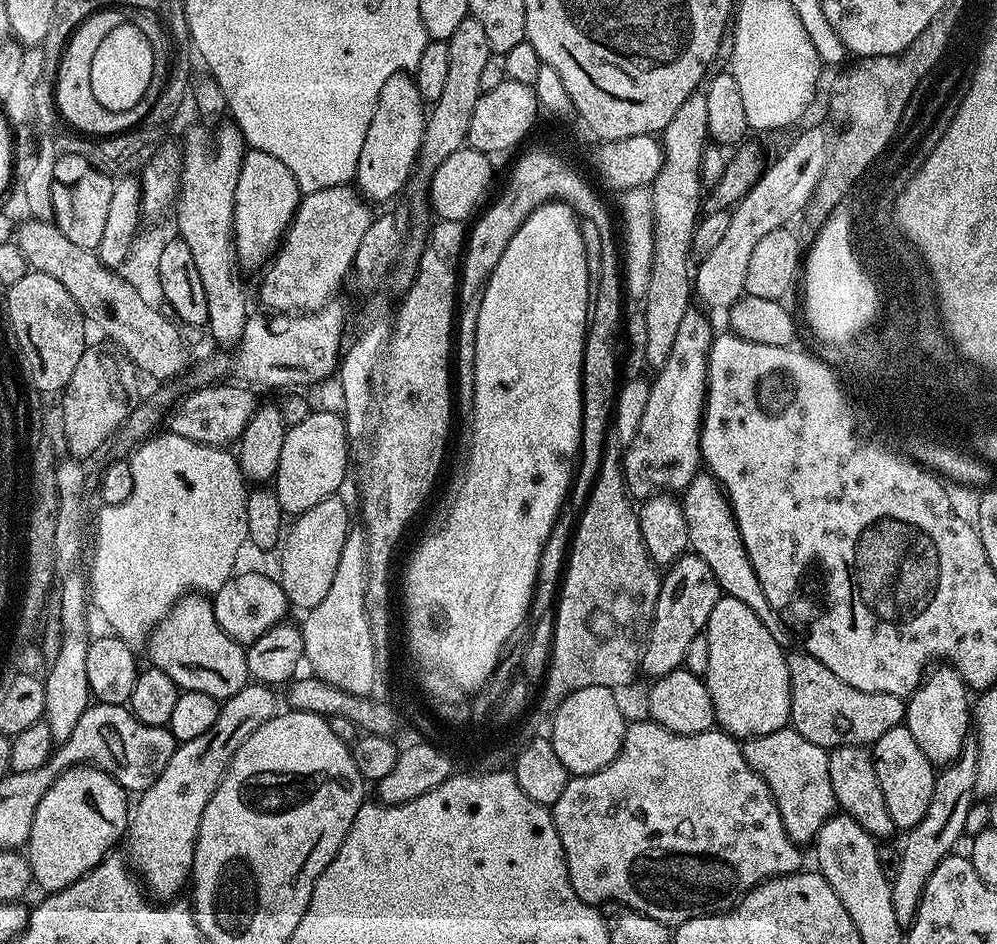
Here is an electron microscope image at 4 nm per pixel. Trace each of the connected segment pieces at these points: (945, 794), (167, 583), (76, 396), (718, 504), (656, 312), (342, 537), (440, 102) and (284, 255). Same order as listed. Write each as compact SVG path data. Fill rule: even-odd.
M965 743L960 756L953 764L945 764L937 771L934 782L934 794L930 794L930 806L926 806L926 814L922 814L922 822L918 826L907 829L904 844L899 845L900 861L898 874L892 879L892 897L894 898L894 914L902 926L914 922L916 911L920 905L922 894L926 890L926 882L930 882L930 874L938 867L942 858L953 855L960 836L965 835L966 814L970 814L974 803L974 782L977 769L978 750L975 743Z
M167 430L153 434L146 440L135 445L132 456L127 457L130 466L130 494L122 502L103 505L96 516L96 529L92 532L92 569L87 569L86 583L90 589L90 604L100 611L100 616L109 624L111 631L120 639L126 641L134 650L140 650L147 645L148 636L156 629L156 624L169 612L181 598L189 594L215 594L226 586L228 579L234 574L234 558L242 544L248 540L246 530L246 502L249 489L246 487L244 475L240 472L240 461L235 455L228 453L229 449L215 444L194 442L190 438L182 438Z
M100 344L85 347L82 358L78 358L78 367L62 393L64 401L60 404L60 412L64 415L64 440L75 459L84 460L91 452L98 451L104 439L123 425L138 403L138 369L119 348L107 347Z
M697 474L690 482L690 486L682 493L682 503L686 514L686 530L691 551L710 566L710 574L718 582L721 593L733 596L748 606L770 630L770 634L781 646L787 645L790 629L784 619L777 614L766 602L766 594L762 594L762 586L754 574L754 568L750 566L750 558L742 546L742 538L738 534L736 519L732 517L732 509L728 506L728 498L718 487L715 480L708 474Z
M697 94L682 102L678 114L670 118L662 133L664 161L662 170L650 185L652 221L654 222L654 266L650 270L650 286L642 301L646 318L646 365L659 370L670 358L678 325L694 300L694 284L690 279L692 234L702 216L702 183L700 167L705 147L710 144L706 126L706 98Z
M339 495L310 506L301 516L295 517L278 548L281 562L280 585L293 609L307 610L318 606L334 582L338 570L338 558L342 558L342 542L346 542L350 521L348 508Z
M471 14L454 30L448 40L450 50L450 67L446 87L442 89L442 98L438 98L430 108L424 125L424 137L420 147L419 171L432 173L454 150L465 147L470 130L470 114L474 114L474 106L478 106L482 69L486 62L493 59L494 53L490 42L486 40L486 30Z
M339 184L338 186L330 186L326 190L314 190L307 193L301 199L300 204L296 207L296 213L292 215L292 223L288 226L288 231L284 233L283 240L280 241L274 255L263 265L262 271L264 273L260 276L260 300L265 304L268 309L276 314L299 314L302 312L316 312L319 308L325 308L328 304L333 303L336 291L344 284L344 279L347 278L348 272L353 271L356 263L356 255L358 254L358 246L362 242L362 238L366 235L366 230L370 230L374 219L374 211L372 212L373 205L369 201L365 200L355 187Z

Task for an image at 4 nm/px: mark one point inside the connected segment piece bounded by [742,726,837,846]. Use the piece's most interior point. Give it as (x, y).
(796, 772)

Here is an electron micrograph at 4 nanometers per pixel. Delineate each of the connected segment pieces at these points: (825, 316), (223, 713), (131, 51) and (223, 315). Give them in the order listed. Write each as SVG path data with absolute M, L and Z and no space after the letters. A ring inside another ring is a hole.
M832 206L827 213L828 218L821 226L809 252L807 249L802 264L802 284L804 280L804 316L811 335L828 336L828 340L843 340L850 334L850 330L876 315L880 307L874 294L870 280L860 270L858 262L852 258L850 244L848 244L848 226L850 226L850 212L837 210Z
M249 682L238 694L229 696L220 704L218 718L206 734L177 743L166 770L158 774L154 786L139 793L137 802L130 812L126 841L131 863L139 879L160 898L172 898L180 887L189 883L194 862L194 850L198 838L198 826L202 822L202 810L206 802L218 790L232 755L278 711L276 696L266 684Z
M126 22L110 30L110 34L98 42L98 50L94 50L94 62L90 66L90 90L94 90L96 101L110 102L115 112L130 110L135 104L141 103L148 95L155 57L156 51L150 46L139 23Z
M203 122L189 127L182 136L182 163L180 165L180 190L176 193L174 213L176 212L176 228L178 239L186 242L190 255L194 257L194 266L198 266L198 278L202 278L202 290L206 290L206 310L208 322L206 331L221 344L231 349L242 338L242 330L250 315L248 300L244 297L244 288L236 277L238 257L232 234L232 218L234 210L234 194L238 190L238 178L242 170L242 162L246 145L240 127L235 122L220 124L217 128L207 128Z

